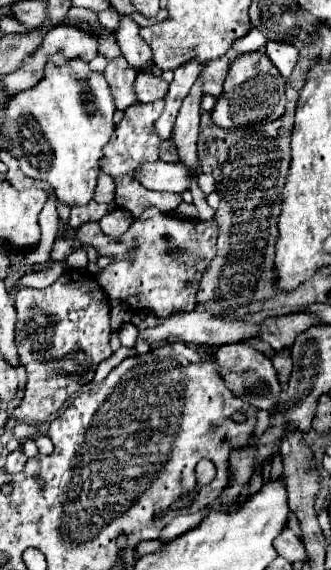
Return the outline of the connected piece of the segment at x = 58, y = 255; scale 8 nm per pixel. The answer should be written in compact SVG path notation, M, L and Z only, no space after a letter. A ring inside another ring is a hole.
M57 240L57 242L53 244L53 250L51 250L51 260L55 260L55 262L65 262L65 258L69 256L71 250L73 250L73 242Z

